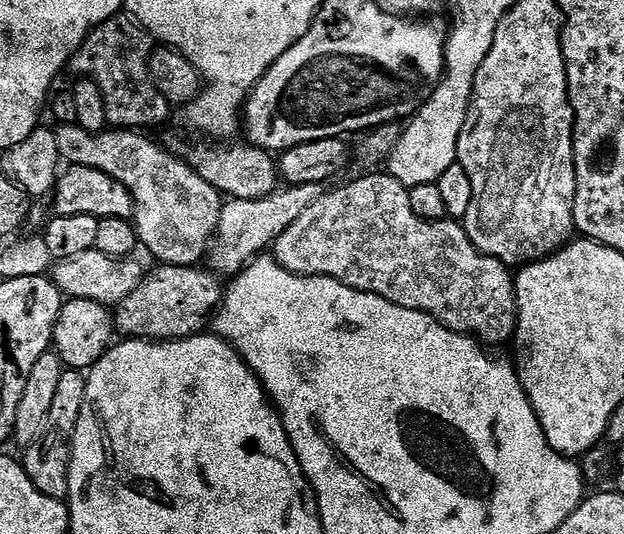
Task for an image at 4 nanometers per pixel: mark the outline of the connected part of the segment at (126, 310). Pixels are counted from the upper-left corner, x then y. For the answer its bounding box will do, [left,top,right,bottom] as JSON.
[114,264,225,340]

